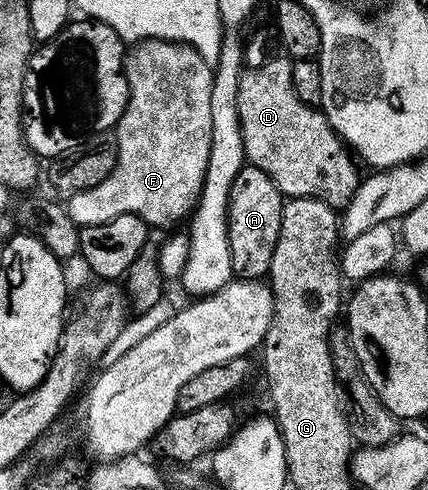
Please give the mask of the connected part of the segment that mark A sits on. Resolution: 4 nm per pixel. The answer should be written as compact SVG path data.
M252 164L243 165L232 179L230 198L226 208L226 230L230 248L230 271L235 278L256 281L265 278L270 272L272 251L276 251L276 239L280 239L280 219L282 218L281 191Z

